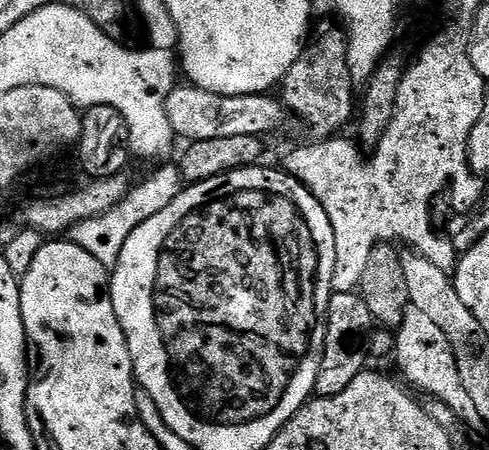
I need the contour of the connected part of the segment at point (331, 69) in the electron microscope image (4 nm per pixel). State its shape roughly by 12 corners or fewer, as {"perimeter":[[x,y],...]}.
{"perimeter":[[325,28],[287,69],[280,99],[317,138],[355,116],[349,41]]}

